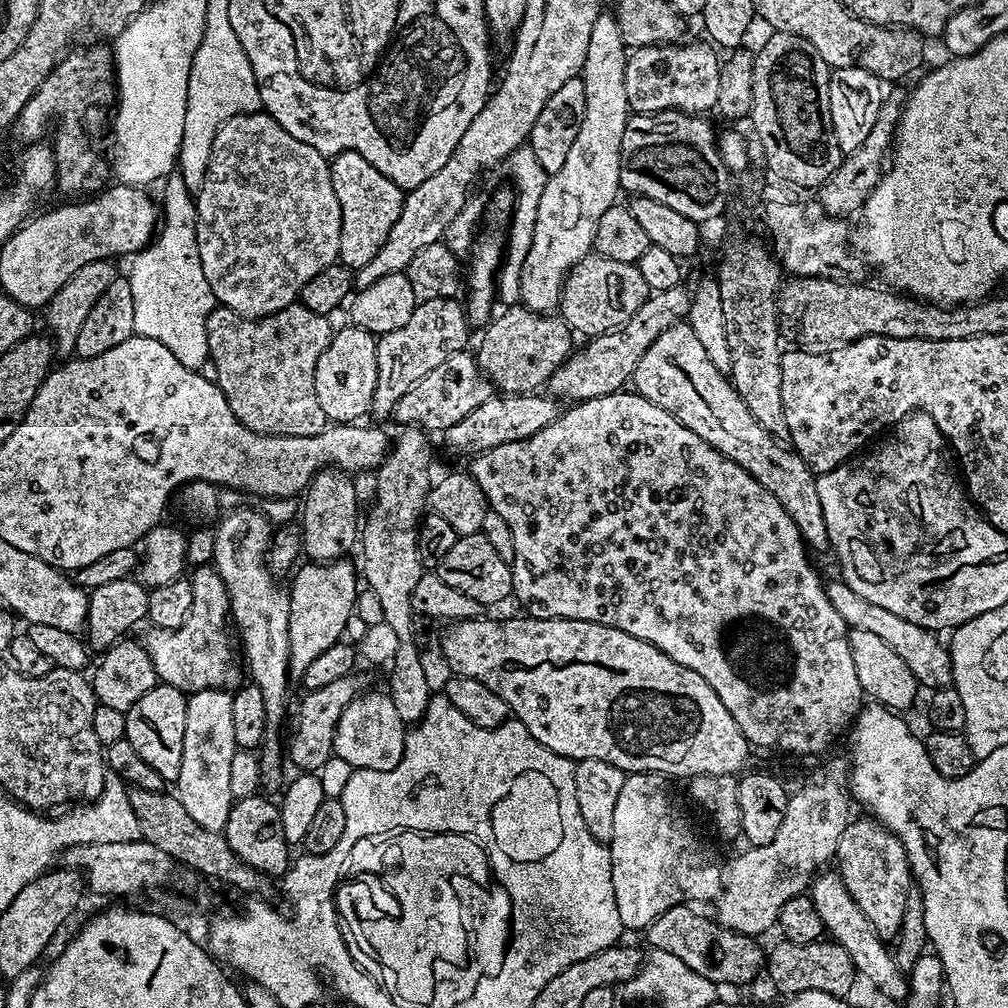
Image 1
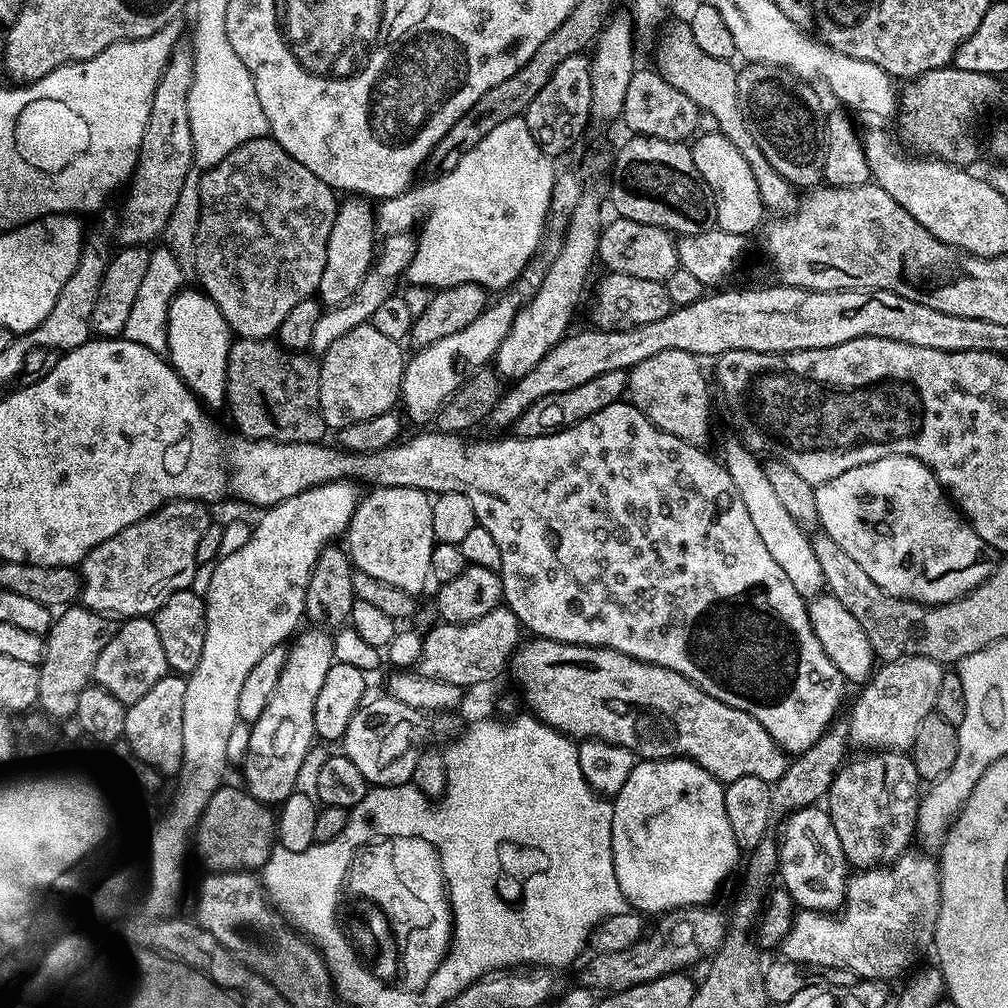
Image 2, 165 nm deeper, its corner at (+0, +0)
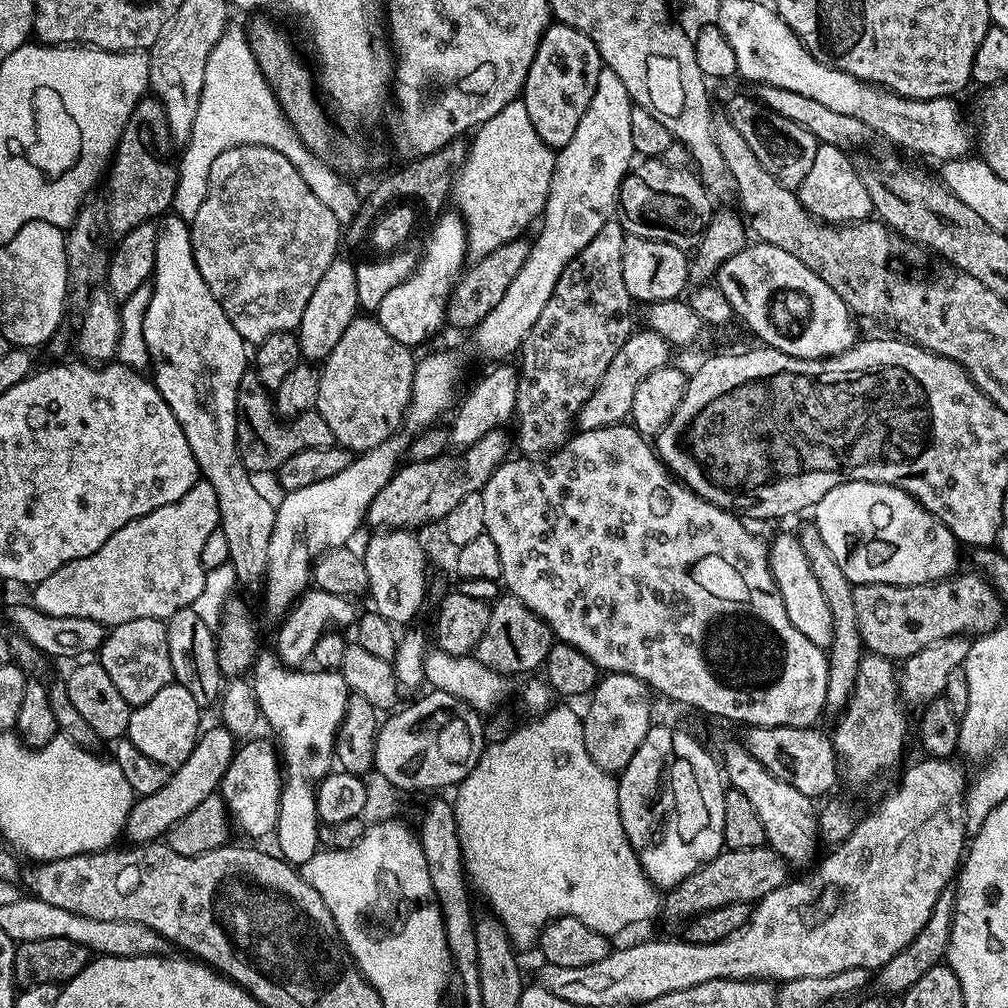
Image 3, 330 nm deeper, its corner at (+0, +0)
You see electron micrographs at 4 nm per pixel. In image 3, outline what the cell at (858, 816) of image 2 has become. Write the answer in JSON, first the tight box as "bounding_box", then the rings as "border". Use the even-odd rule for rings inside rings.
{"bounding_box":[830,655,908,788],"border":[[[864,655],[858,666],[858,678],[854,678],[854,690],[848,705],[839,713],[836,729],[830,732],[843,783],[845,780],[856,788],[872,784],[887,768],[899,762],[908,738],[908,720],[904,711],[897,665],[884,656]]]}

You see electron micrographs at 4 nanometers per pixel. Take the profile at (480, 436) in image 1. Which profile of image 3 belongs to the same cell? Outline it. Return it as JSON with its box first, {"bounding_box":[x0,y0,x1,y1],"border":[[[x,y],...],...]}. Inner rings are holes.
{"bounding_box":[575,330,670,432],"border":[[[647,330],[633,331],[626,342],[622,342],[622,350],[614,354],[614,362],[606,366],[606,374],[598,382],[594,394],[586,398],[582,410],[576,412],[575,427],[581,432],[586,430],[602,430],[602,426],[614,426],[625,423],[631,417],[634,406],[634,390],[638,390],[639,384],[654,370],[669,367],[668,351],[670,345],[662,334]]]}

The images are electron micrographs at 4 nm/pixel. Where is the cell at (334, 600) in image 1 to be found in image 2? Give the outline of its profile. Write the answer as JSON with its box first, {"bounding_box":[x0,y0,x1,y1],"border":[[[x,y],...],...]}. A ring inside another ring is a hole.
{"bounding_box":[242,630,336,806],"border":[[[328,630],[308,631],[312,632],[301,631],[295,637],[296,645],[288,648],[288,658],[282,670],[282,678],[278,680],[278,690],[274,690],[266,710],[262,710],[262,718],[251,725],[248,755],[242,762],[243,783],[247,792],[269,806],[283,804],[287,796],[297,791],[296,779],[308,760],[312,740],[317,739],[314,730],[314,702],[318,702],[322,682],[336,659],[333,633]]]}

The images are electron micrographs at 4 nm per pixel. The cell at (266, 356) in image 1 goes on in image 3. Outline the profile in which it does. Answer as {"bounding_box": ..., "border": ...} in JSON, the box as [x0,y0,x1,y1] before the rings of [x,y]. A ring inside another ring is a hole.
{"bounding_box":[236,370,336,473],"border":[[[246,370],[238,382],[236,391],[236,449],[240,451],[240,460],[248,471],[275,473],[286,458],[298,454],[298,450],[320,450],[336,444],[326,418],[318,411],[303,412],[301,416],[281,419],[274,411],[274,400],[269,389],[263,388],[255,371]]]}

